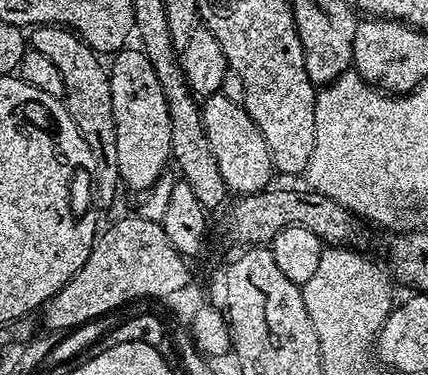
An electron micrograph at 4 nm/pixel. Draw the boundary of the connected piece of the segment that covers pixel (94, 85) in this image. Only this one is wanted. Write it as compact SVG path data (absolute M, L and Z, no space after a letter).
M58 24L38 25L30 33L29 44L34 51L45 54L45 58L49 58L49 62L53 62L57 70L61 70L61 82L65 82L61 99L66 104L67 113L73 118L77 130L81 130L85 146L89 146L93 154L93 191L98 207L107 208L115 200L115 191L121 188L117 166L117 130L113 122L113 98L108 69L99 61L102 60L100 53L93 51L70 28Z

